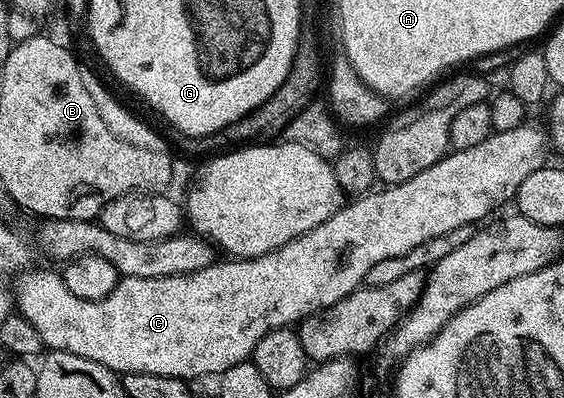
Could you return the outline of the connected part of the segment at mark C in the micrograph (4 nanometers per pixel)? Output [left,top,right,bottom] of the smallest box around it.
[16,123,548,379]

